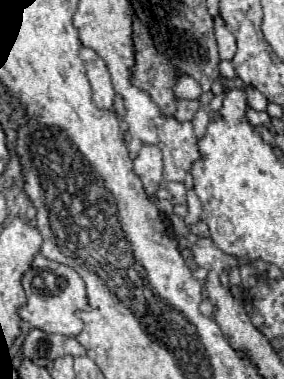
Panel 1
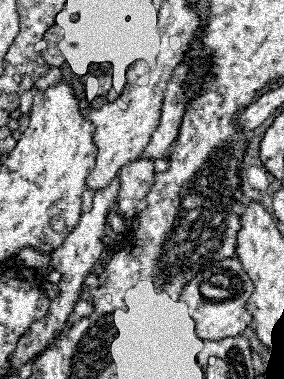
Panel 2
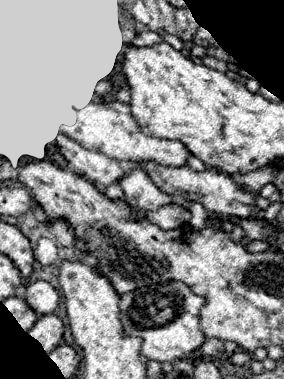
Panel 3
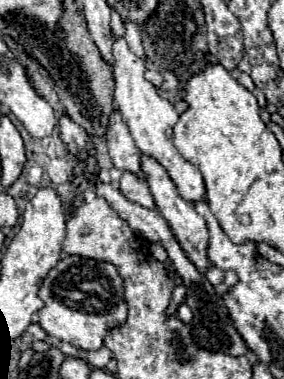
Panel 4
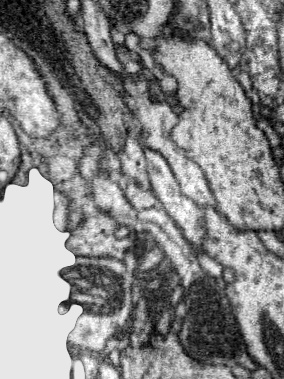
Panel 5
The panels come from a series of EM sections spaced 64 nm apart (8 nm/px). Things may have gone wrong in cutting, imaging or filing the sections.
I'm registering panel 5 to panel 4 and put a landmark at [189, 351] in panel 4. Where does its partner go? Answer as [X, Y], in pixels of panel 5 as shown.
[186, 350]

